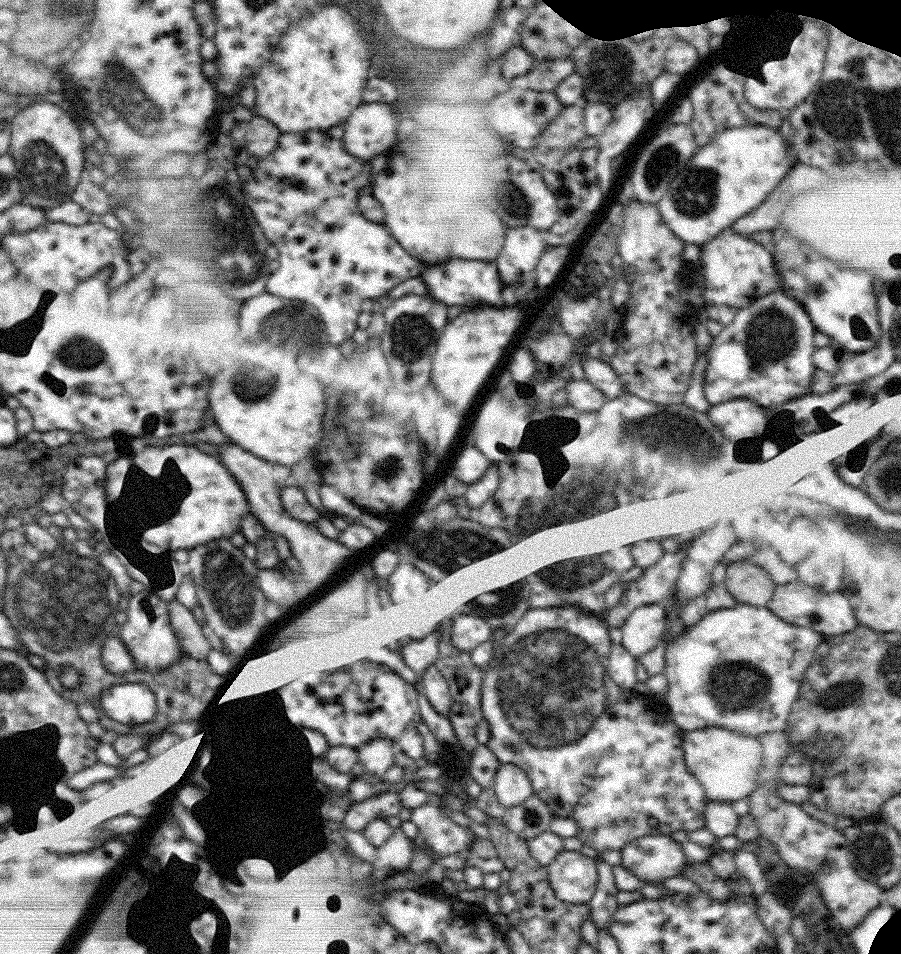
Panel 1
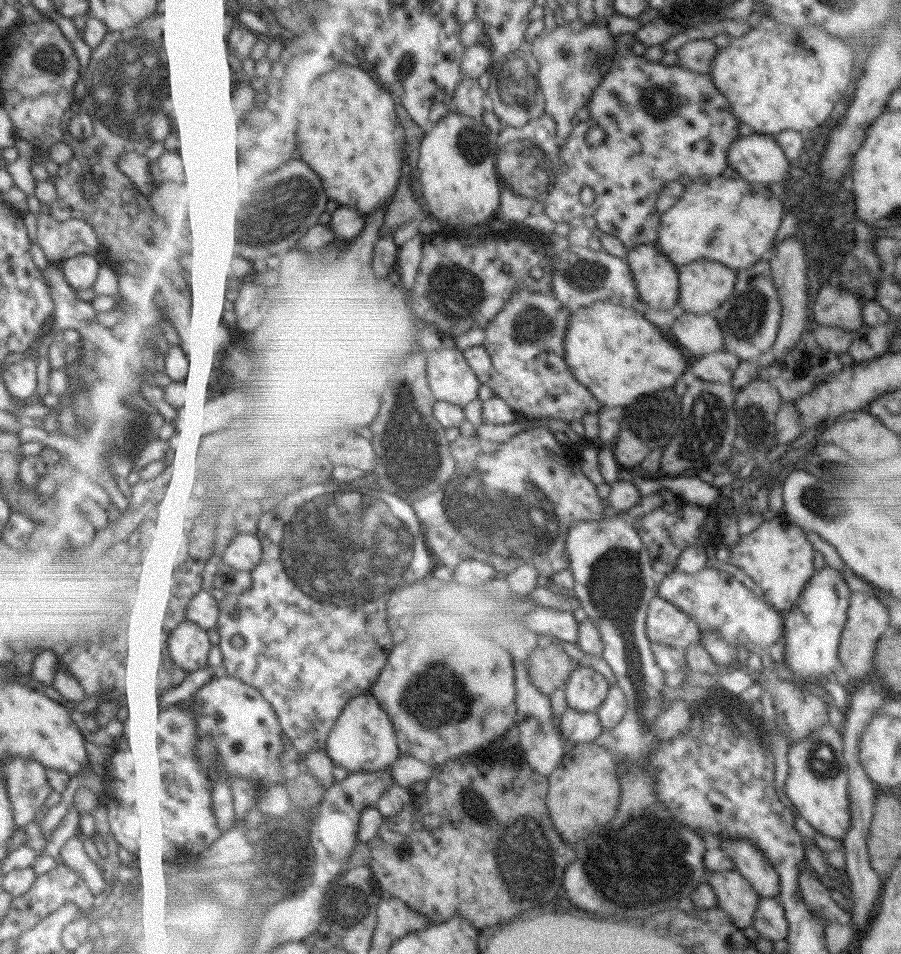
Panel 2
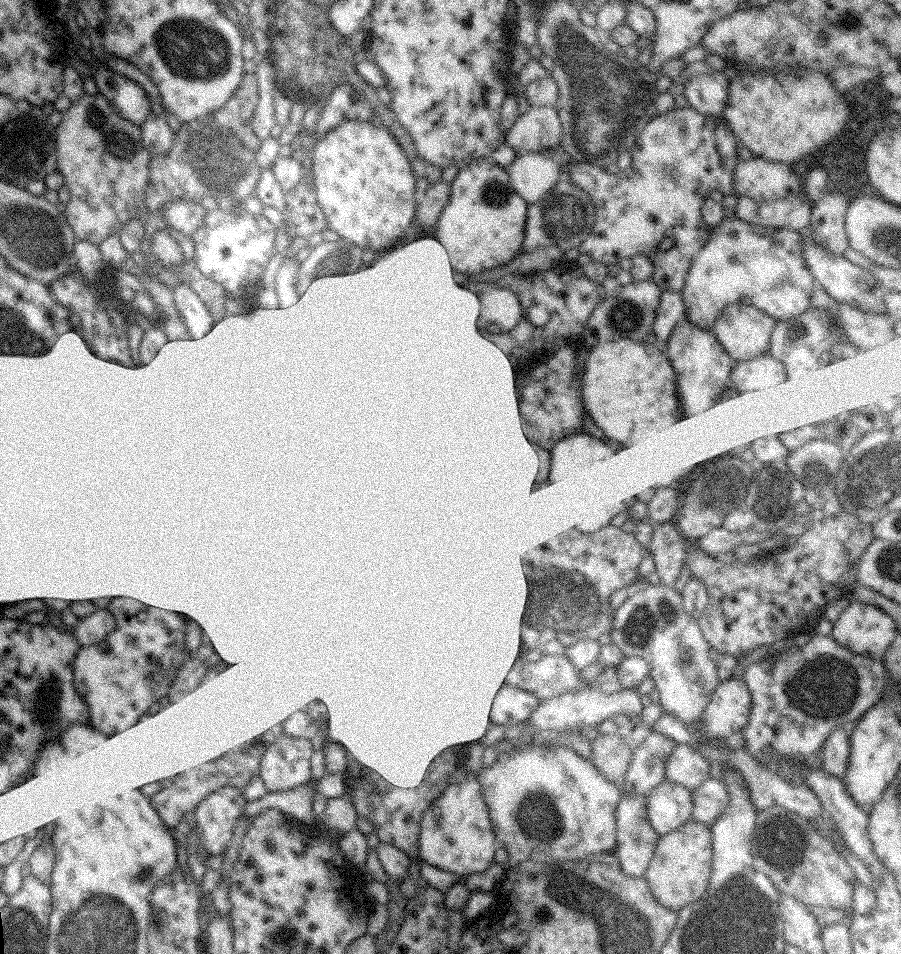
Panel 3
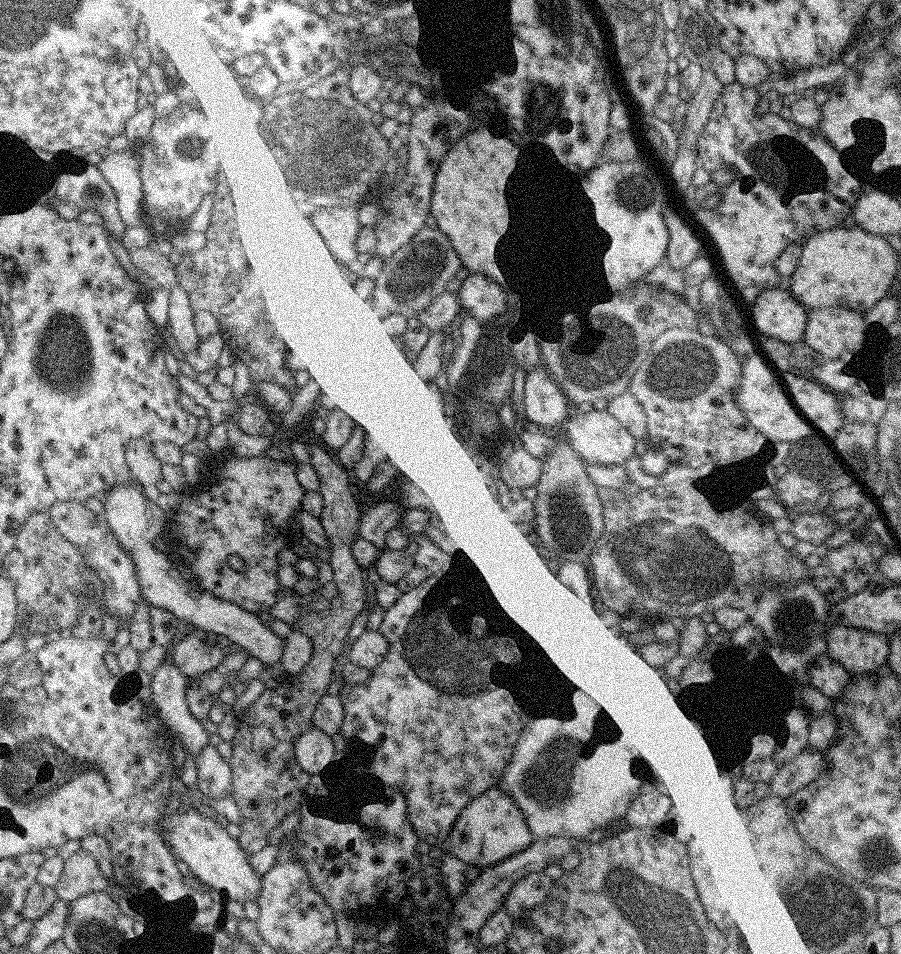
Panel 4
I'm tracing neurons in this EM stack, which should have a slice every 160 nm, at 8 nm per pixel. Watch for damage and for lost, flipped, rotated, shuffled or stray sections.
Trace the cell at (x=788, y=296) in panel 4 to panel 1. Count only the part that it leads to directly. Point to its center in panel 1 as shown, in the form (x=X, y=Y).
(x=460, y=280)

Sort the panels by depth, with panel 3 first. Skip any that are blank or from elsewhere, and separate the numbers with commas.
3, 1, 2, 4

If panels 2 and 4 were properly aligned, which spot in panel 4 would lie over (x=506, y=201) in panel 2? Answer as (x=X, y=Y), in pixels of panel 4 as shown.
(x=662, y=246)

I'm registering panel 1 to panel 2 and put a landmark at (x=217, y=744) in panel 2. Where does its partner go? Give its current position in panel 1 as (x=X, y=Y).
(x=677, y=896)

